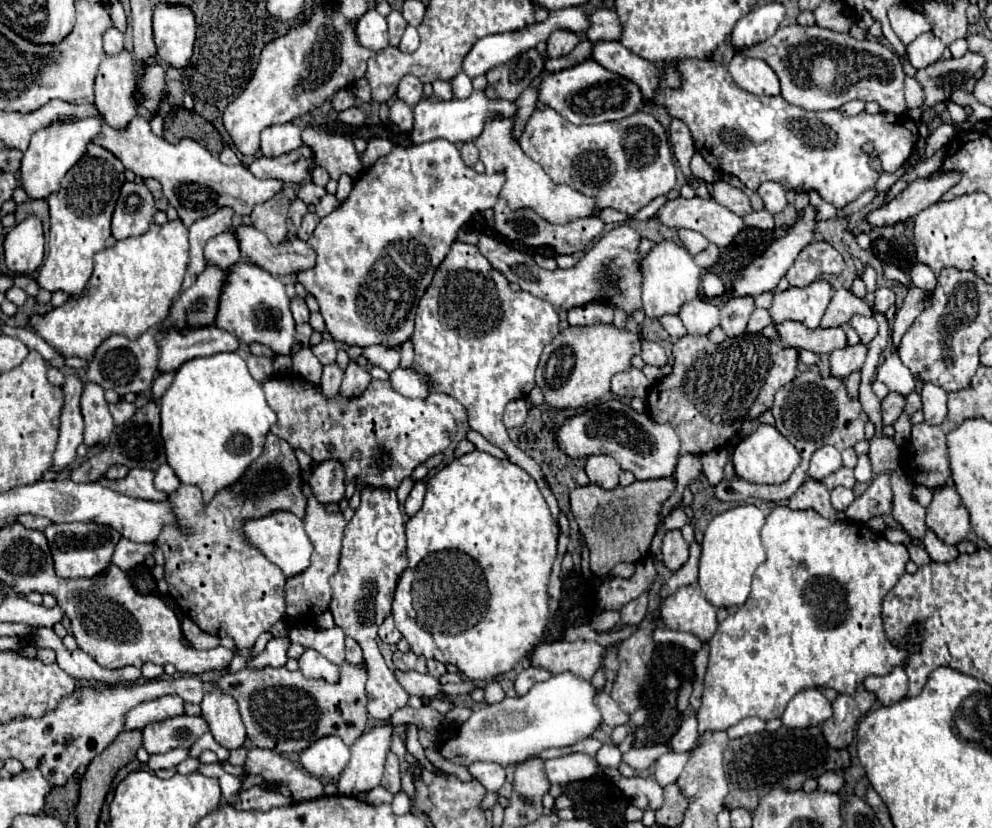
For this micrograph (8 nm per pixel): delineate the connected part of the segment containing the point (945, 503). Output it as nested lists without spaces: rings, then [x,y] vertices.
[[[942,488],[934,494],[926,508],[926,526],[950,546],[956,546],[970,532],[970,516],[960,504],[960,496],[954,488]]]

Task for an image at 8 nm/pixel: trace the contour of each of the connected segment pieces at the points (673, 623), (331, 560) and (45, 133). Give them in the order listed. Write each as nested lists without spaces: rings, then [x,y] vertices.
[[[684,586],[660,602],[660,620],[670,630],[692,632],[710,640],[718,628],[716,608],[702,596],[698,586]]]
[[[304,482],[302,492],[308,500],[306,514],[304,514],[302,522],[304,522],[304,530],[306,530],[312,546],[314,546],[314,552],[312,552],[310,566],[304,572],[286,580],[286,588],[284,588],[286,598],[284,600],[286,600],[286,620],[290,620],[290,622],[298,622],[304,616],[320,616],[322,612],[328,610],[330,600],[332,600],[332,588],[330,588],[328,580],[338,570],[340,546],[342,546],[344,528],[346,528],[346,520],[342,516],[342,512],[326,512],[324,506],[314,498],[308,482]]]
[[[86,118],[74,124],[52,124],[50,128],[44,128],[36,132],[30,138],[30,146],[22,156],[22,166],[20,166],[20,182],[24,192],[32,200],[44,200],[52,192],[58,192],[60,180],[64,174],[82,158],[82,152],[86,152],[88,142],[98,136],[100,132],[100,120],[98,118]]]

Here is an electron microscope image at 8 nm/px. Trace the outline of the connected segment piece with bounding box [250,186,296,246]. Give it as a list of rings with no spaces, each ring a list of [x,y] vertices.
[[[284,186],[274,198],[270,198],[264,204],[258,204],[250,218],[252,226],[258,228],[268,236],[268,240],[278,246],[288,240],[288,228],[286,228],[286,212],[296,198],[296,192],[292,186]]]

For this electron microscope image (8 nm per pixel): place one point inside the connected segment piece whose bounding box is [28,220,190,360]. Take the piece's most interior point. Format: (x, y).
(134, 283)

